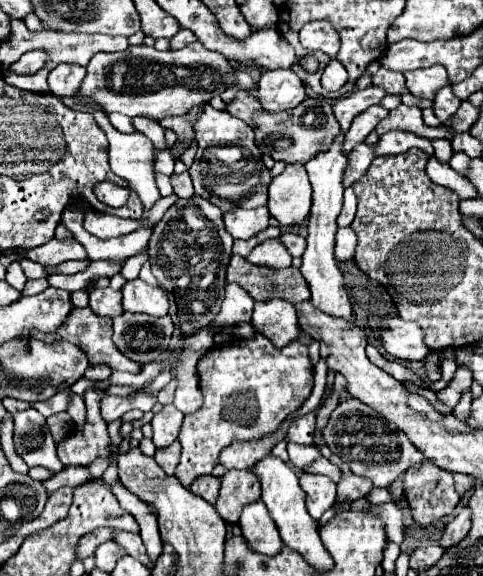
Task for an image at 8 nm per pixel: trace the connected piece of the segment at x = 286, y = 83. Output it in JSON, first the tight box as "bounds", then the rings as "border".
{"bounds":[258,69,304,113],"border":[[[276,69],[262,73],[258,81],[258,101],[264,111],[278,113],[294,109],[304,99],[304,85],[292,69]]]}

